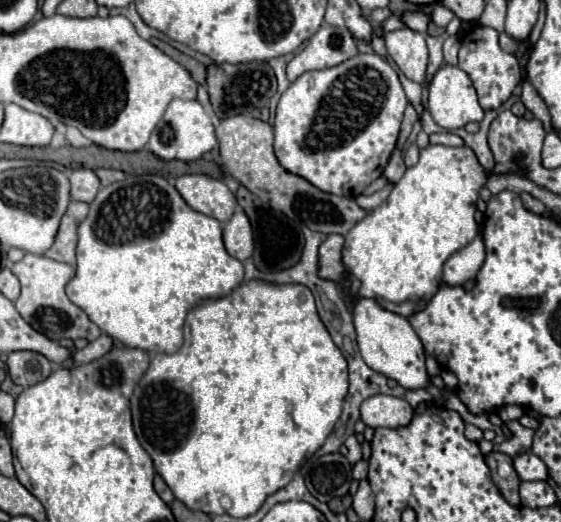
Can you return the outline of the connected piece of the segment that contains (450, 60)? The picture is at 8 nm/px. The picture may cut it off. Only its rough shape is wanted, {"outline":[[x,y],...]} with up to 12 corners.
{"outline":[[448,36],[444,42],[444,62],[456,64],[460,38]]}

